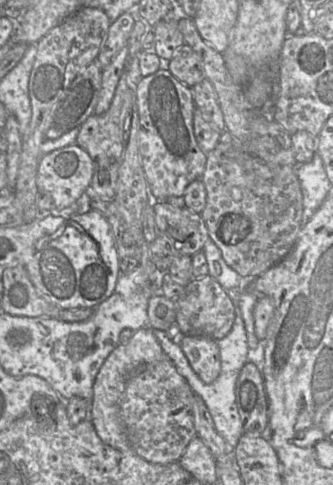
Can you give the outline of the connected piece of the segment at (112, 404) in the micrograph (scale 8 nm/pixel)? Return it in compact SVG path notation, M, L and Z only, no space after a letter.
M147 326L134 331L126 343L120 343L105 359L94 381L93 398L90 405L91 422L104 444L120 451L132 450L120 418L120 407L126 382L130 374L141 365L162 360L164 357L166 356L160 343L152 329Z

